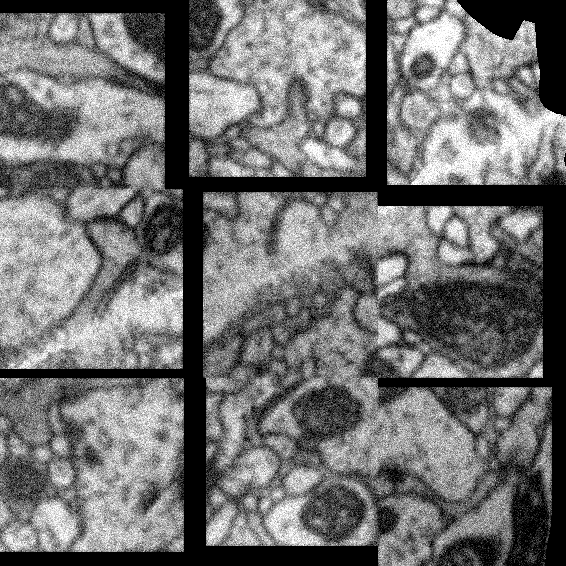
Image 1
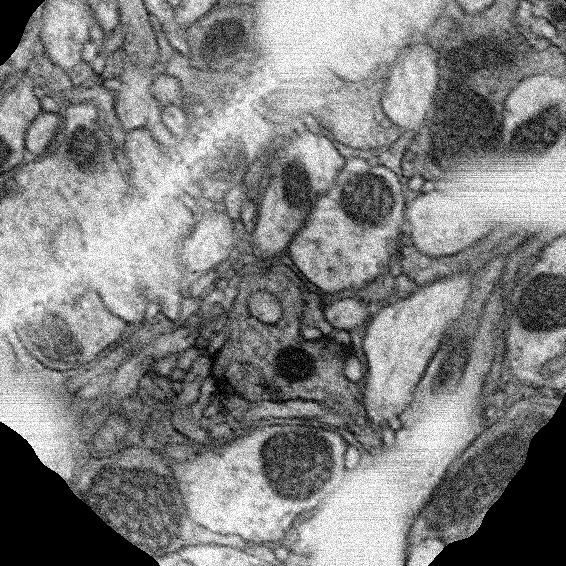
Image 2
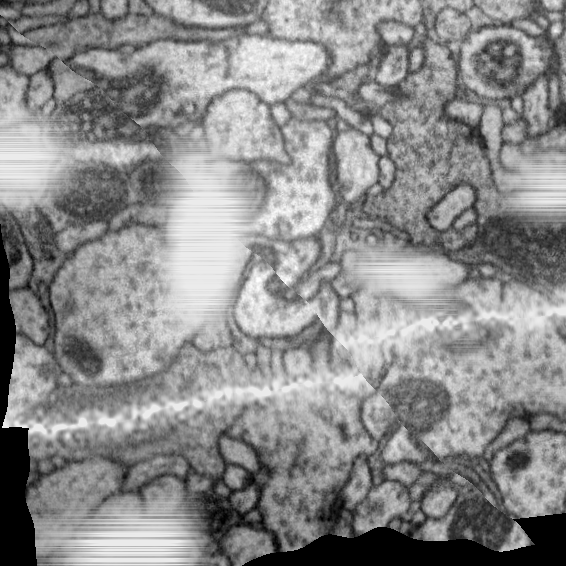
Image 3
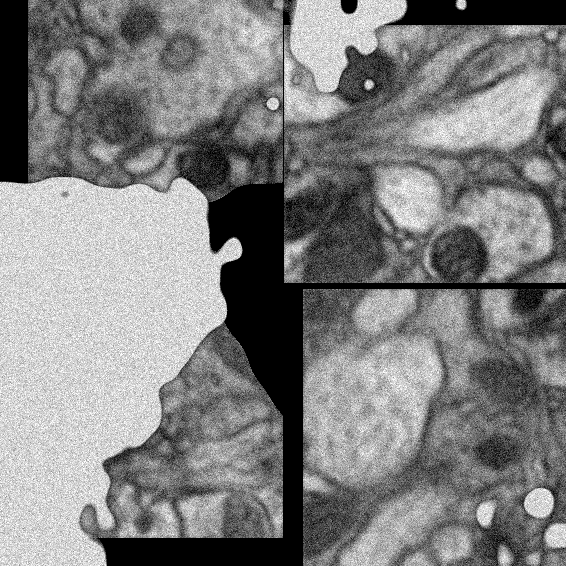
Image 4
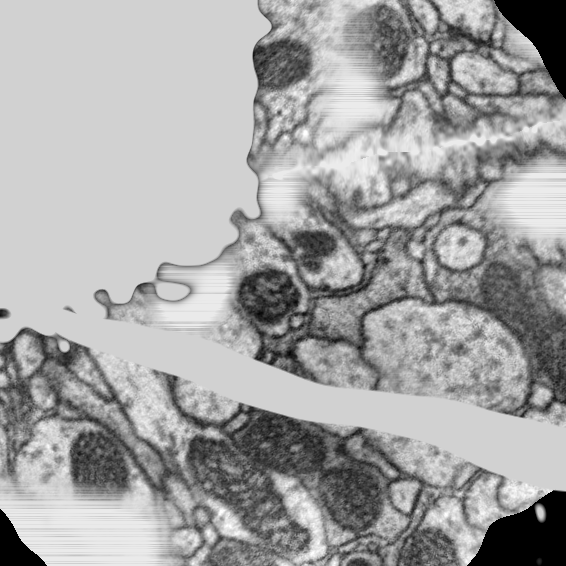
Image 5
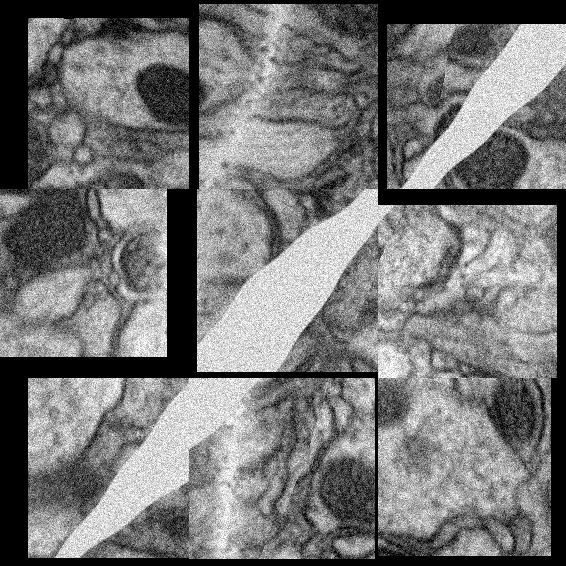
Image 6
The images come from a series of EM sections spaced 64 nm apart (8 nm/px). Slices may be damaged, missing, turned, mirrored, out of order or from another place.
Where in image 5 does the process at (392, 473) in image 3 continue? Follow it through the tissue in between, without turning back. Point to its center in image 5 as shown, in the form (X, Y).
(438, 69)

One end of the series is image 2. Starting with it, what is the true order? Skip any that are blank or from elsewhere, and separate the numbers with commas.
2, 4, 6, 5, 3, 1

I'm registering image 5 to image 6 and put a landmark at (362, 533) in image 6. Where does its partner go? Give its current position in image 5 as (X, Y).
(409, 11)

